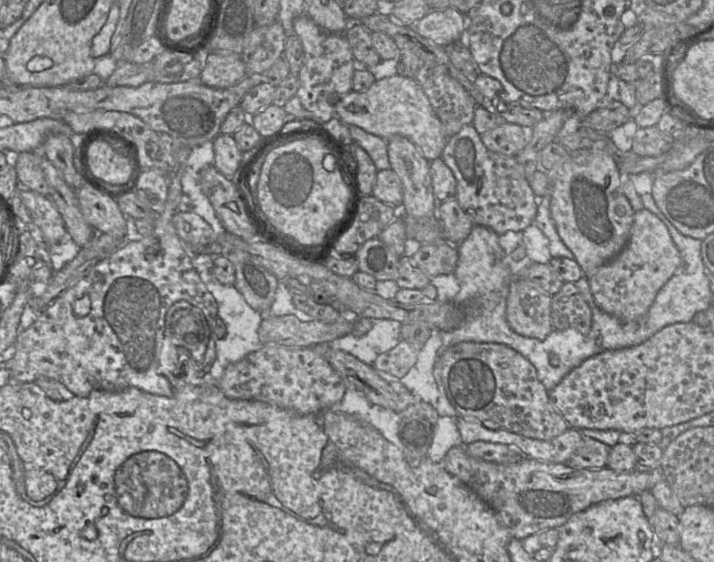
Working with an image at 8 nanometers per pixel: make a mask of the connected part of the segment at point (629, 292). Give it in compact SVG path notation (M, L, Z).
M636 211L630 236L623 250L611 261L587 273L596 304L623 322L642 320L657 293L682 265L681 255L666 225L651 211Z

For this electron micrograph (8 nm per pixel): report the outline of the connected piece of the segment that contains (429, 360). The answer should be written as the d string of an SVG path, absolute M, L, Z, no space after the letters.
M433 328L433 331L419 351L415 365L399 381L411 392L416 400L422 400L433 407L436 406L439 392L435 379L435 362L438 353L441 354L442 339L441 330Z

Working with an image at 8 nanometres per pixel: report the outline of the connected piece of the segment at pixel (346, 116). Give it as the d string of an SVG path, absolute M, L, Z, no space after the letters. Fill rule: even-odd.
M399 74L376 80L367 90L360 92L352 90L348 92L336 103L335 116L347 126L358 126L364 131L386 140L394 135L403 136L414 143L422 155L429 161L441 157L448 140L444 128L420 84L415 79Z

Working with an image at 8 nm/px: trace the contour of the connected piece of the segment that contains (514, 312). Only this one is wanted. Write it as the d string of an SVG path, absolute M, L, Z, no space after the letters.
M513 277L506 306L506 319L516 333L537 339L554 330L551 320L552 296L525 278Z

